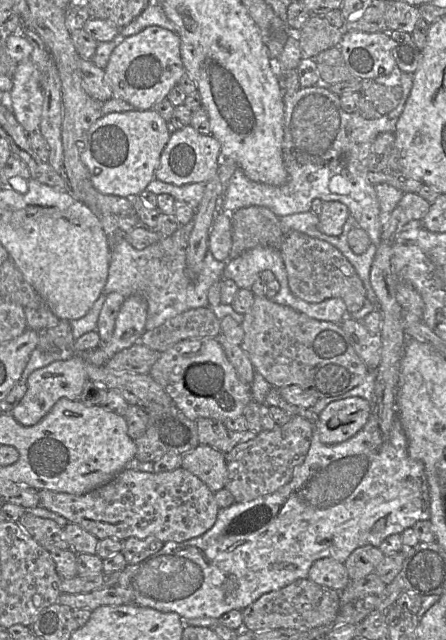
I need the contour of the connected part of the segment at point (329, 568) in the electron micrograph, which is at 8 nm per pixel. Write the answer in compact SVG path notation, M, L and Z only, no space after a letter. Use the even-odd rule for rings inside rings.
M330 557L314 561L307 578L340 592L351 582L344 564Z

